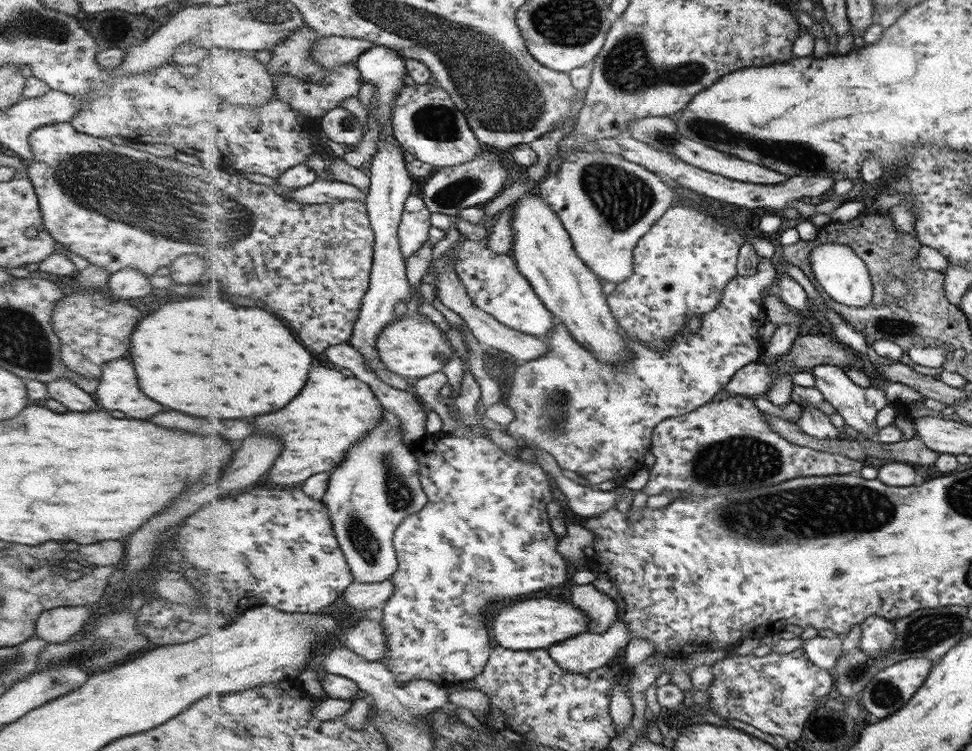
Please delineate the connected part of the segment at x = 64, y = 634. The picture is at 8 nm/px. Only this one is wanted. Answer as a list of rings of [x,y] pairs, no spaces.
[[[62,606],[51,608],[40,614],[36,622],[35,634],[49,643],[61,643],[74,634],[83,631],[92,608],[88,606]]]

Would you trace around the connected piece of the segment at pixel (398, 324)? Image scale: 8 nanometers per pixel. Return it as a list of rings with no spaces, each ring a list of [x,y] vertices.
[[[410,312],[384,328],[378,337],[377,349],[383,366],[405,378],[421,379],[442,372],[455,357],[449,337],[444,336],[440,326],[432,318],[420,312]]]

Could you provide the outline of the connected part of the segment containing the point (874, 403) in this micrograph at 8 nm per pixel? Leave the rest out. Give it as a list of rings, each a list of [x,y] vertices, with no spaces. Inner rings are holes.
[[[832,365],[812,367],[811,374],[816,378],[815,388],[820,390],[825,400],[832,404],[840,416],[843,416],[845,424],[859,430],[862,438],[875,440],[879,431],[876,427],[876,416],[878,416],[880,409],[889,404],[887,395],[883,393],[883,390],[874,387],[862,388],[850,380],[846,375],[846,369]]]

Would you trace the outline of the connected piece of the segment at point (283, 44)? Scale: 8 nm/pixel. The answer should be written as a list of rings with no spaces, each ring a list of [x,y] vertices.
[[[308,24],[294,31],[270,50],[274,58],[268,64],[269,71],[277,79],[283,74],[291,74],[310,83],[321,82],[333,71],[313,57],[321,37],[324,36]]]

